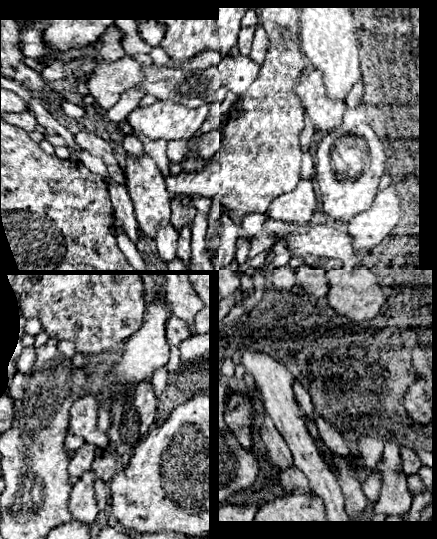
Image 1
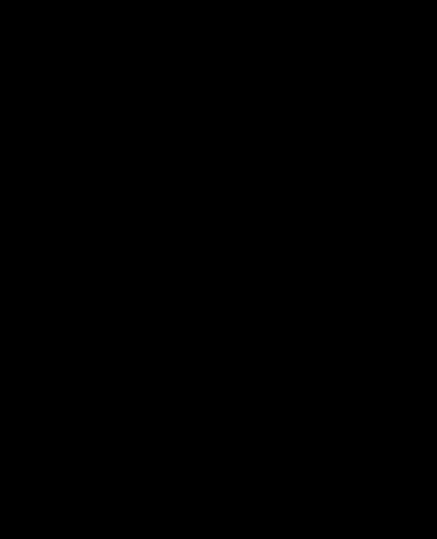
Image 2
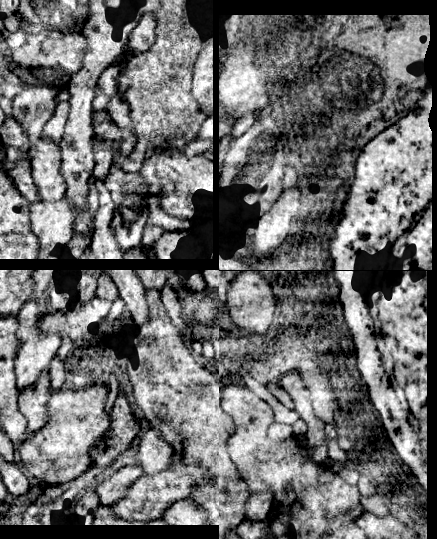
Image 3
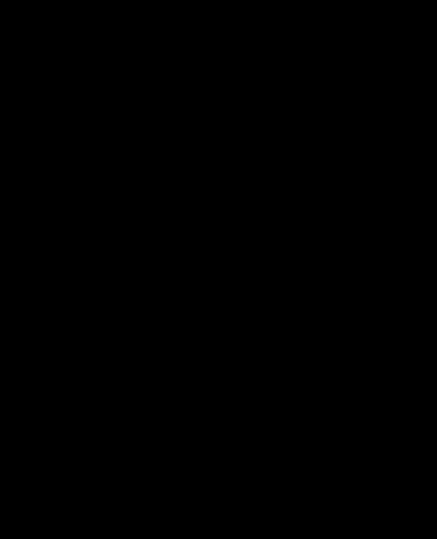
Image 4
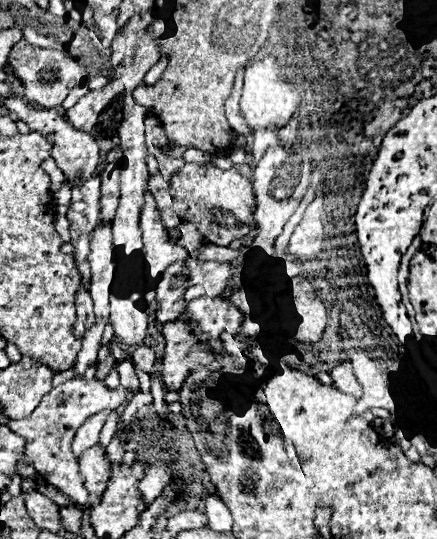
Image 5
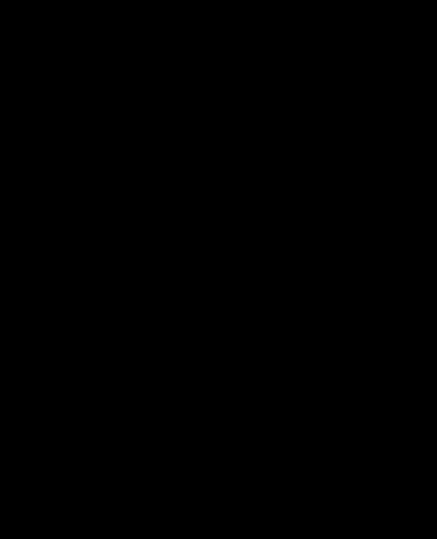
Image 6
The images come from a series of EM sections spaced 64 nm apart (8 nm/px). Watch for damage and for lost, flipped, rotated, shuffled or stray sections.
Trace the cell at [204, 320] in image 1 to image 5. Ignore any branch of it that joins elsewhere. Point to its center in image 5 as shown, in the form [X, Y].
[144, 356]

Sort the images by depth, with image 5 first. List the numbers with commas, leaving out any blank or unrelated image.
5, 3, 1

